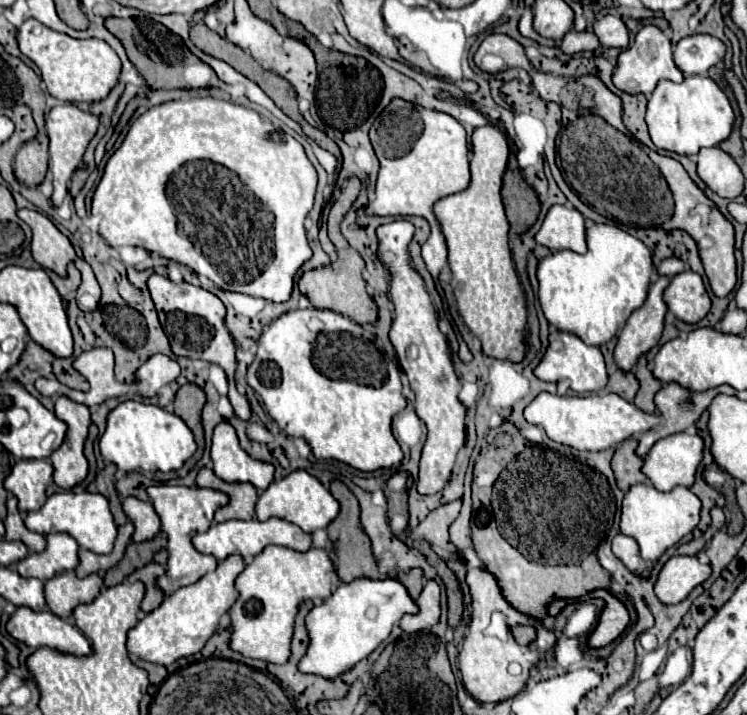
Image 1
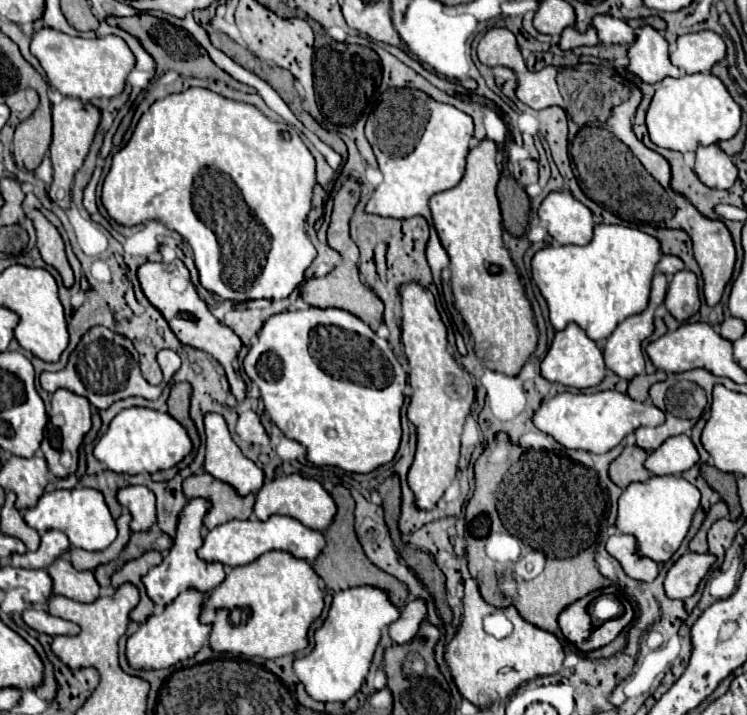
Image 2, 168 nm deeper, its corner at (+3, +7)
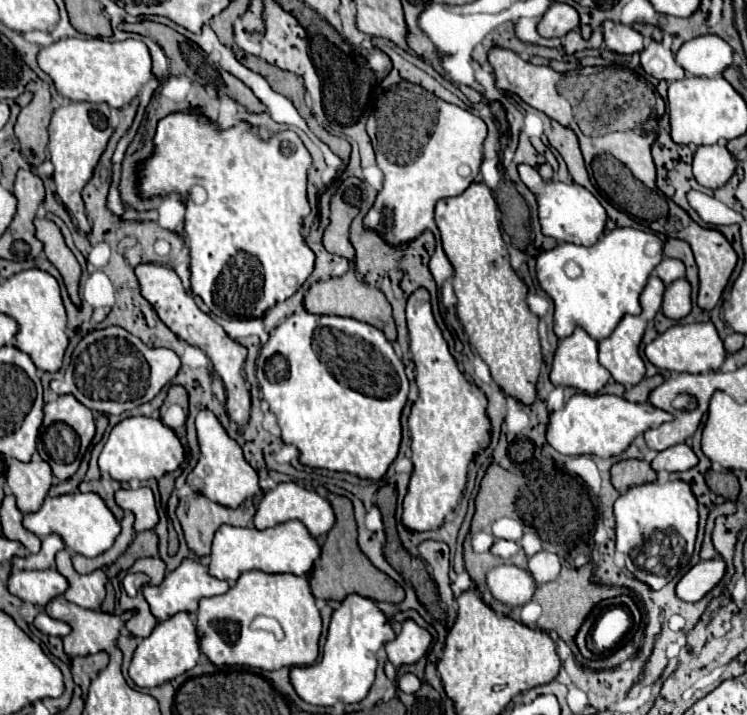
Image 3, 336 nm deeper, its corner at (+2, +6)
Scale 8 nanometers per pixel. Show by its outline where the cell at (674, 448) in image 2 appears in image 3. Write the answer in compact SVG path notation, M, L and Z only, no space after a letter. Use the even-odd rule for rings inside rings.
M679 443L679 445L673 445L665 451L659 451L657 457L651 463L651 467L655 471L661 471L661 469L665 469L665 471L685 471L685 469L691 469L693 465L697 465L697 455L685 443Z

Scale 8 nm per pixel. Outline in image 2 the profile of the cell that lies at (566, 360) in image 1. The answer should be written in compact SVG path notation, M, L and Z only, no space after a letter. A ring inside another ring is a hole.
M568 324L564 330L556 332L546 358L540 364L542 368L542 376L550 382L560 382L564 386L572 386L572 388L590 388L602 382L604 374L606 374L606 366L602 360L602 352L598 350L596 342L590 340L584 330L580 330L576 324Z

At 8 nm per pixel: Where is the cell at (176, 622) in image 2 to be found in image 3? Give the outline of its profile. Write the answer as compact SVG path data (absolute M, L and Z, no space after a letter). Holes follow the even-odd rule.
M177 613L169 621L159 623L149 637L141 639L129 667L129 677L135 681L137 687L145 687L145 689L157 687L193 669L197 665L199 655L201 651L199 651L195 623L187 613Z

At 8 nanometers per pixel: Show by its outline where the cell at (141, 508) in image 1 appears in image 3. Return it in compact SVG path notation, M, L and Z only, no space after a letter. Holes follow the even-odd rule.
M149 487L119 489L115 493L115 501L123 511L131 511L135 515L135 531L147 531L157 525L159 515L153 491Z

